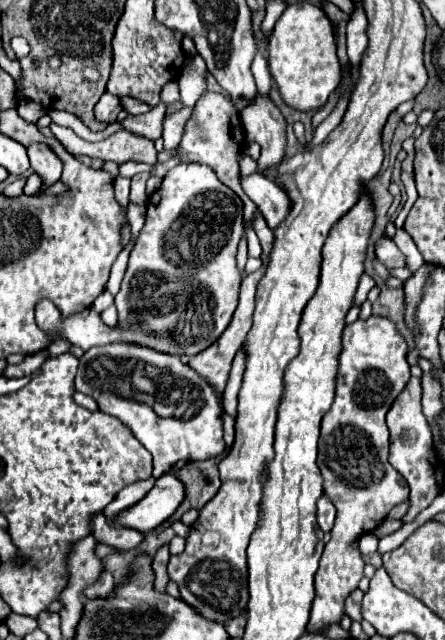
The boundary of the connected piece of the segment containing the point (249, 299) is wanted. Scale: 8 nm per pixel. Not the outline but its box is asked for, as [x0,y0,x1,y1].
[190,264,266,392]

